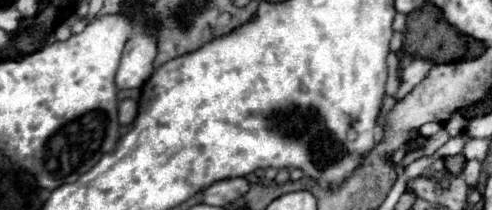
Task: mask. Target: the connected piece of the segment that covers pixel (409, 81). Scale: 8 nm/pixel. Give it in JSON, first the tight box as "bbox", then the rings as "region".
{"bbox":[398,60,436,100],"region":[[[412,60],[408,66],[402,68],[400,74],[400,90],[398,90],[398,100],[402,100],[408,92],[412,92],[412,88],[416,84],[420,84],[420,80],[424,80],[424,76],[428,76],[428,72],[434,68],[436,64],[432,64],[432,60]]]}

